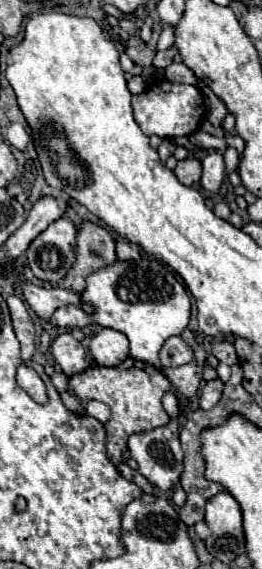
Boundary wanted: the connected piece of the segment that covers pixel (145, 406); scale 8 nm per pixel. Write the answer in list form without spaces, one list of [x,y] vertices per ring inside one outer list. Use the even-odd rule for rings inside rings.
[[[127,358],[123,364],[113,368],[101,366],[87,368],[85,372],[79,372],[69,378],[69,388],[83,402],[99,400],[111,408],[111,420],[105,424],[105,428],[107,428],[107,456],[115,466],[121,464],[121,458],[127,450],[127,438],[131,434],[149,432],[169,422],[169,414],[163,410],[161,398],[171,388],[171,382],[165,378],[163,372],[159,372],[159,368],[149,366],[141,360]]]

